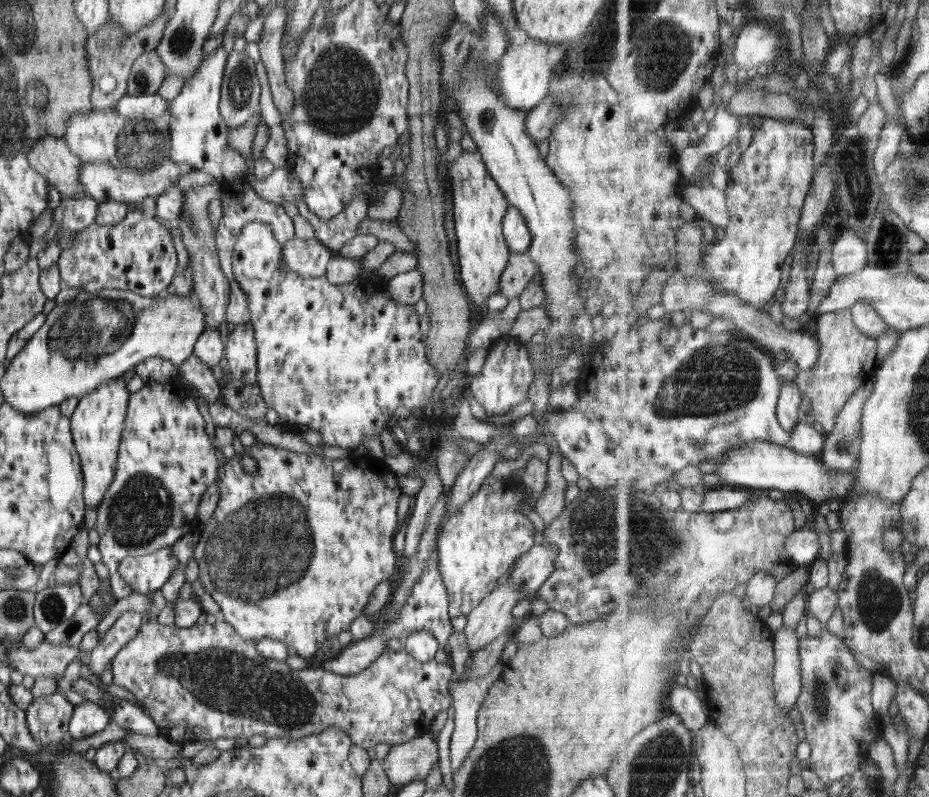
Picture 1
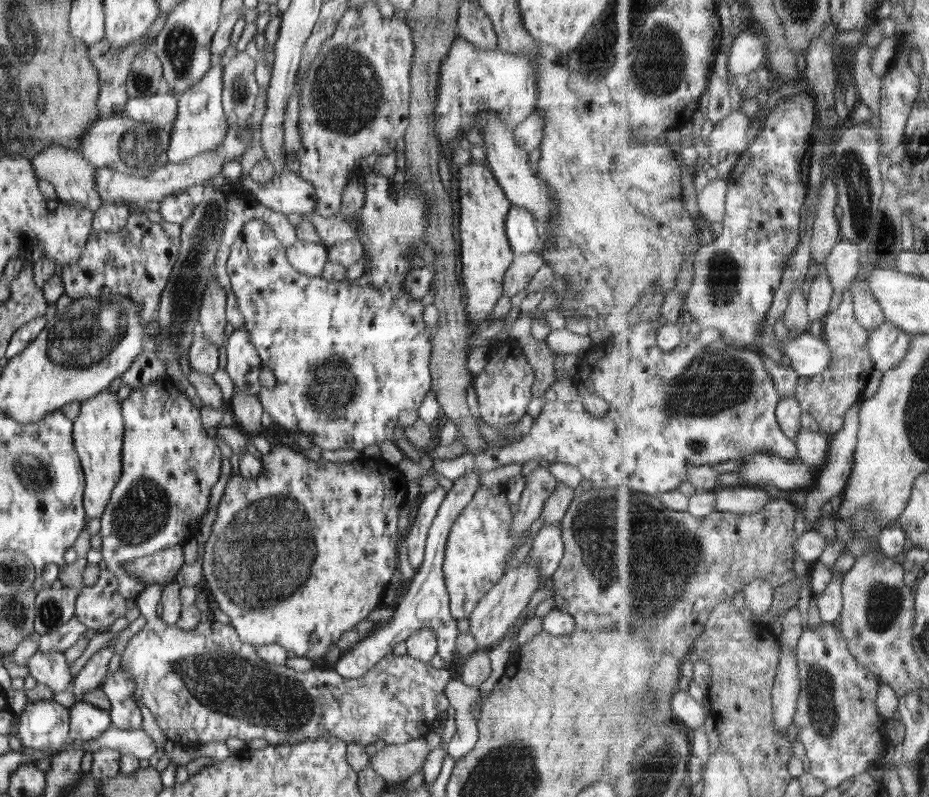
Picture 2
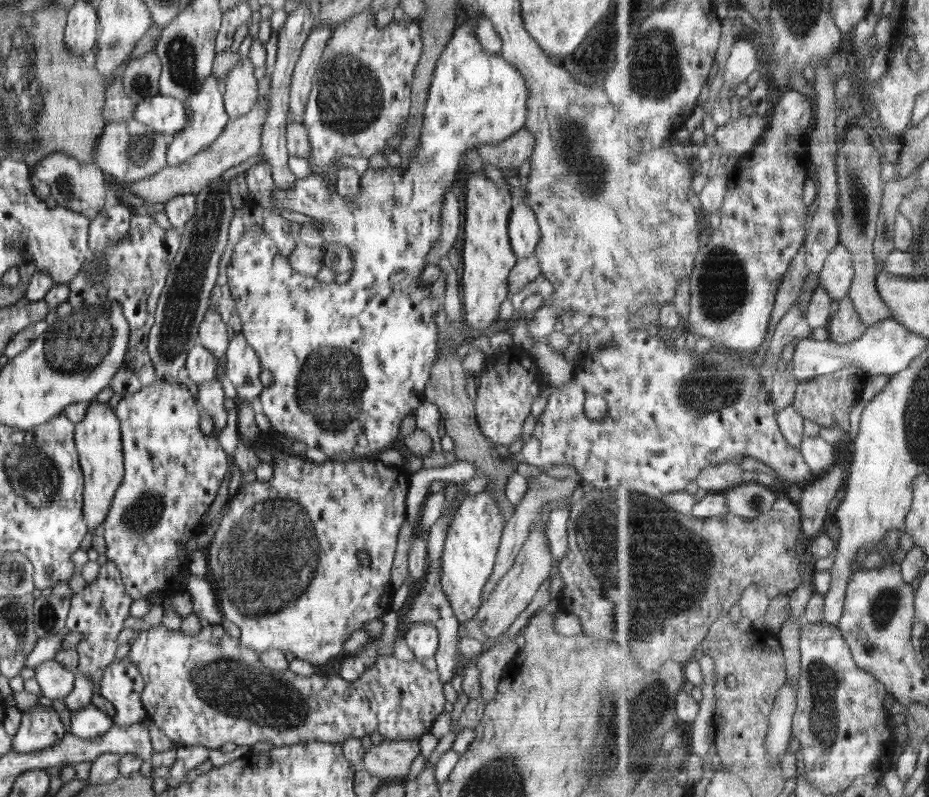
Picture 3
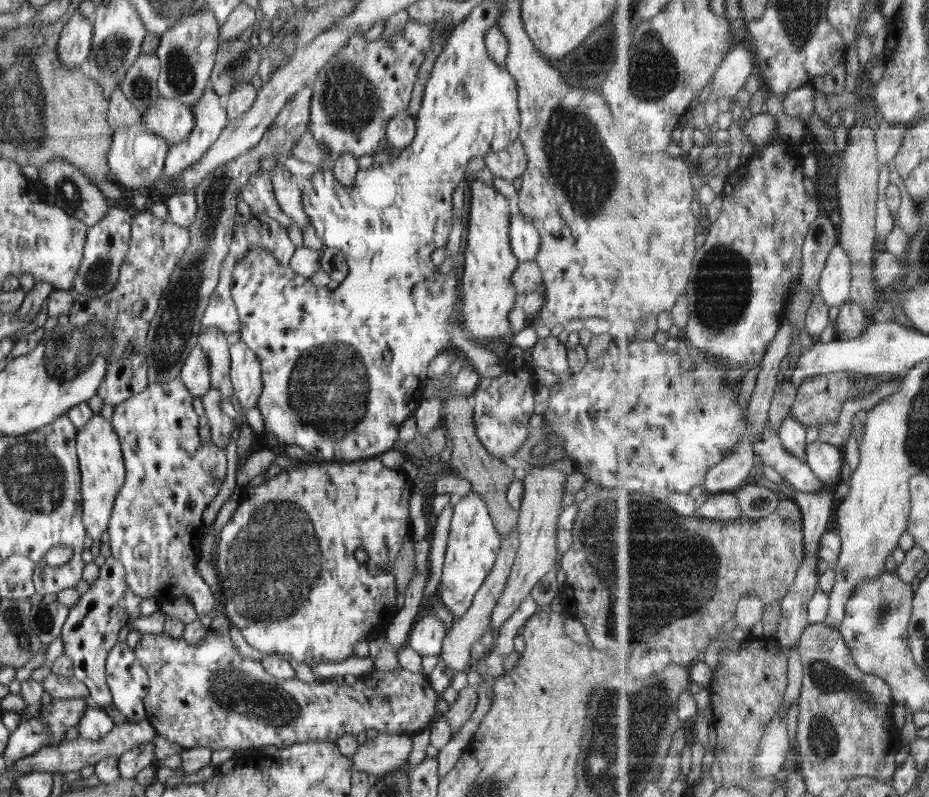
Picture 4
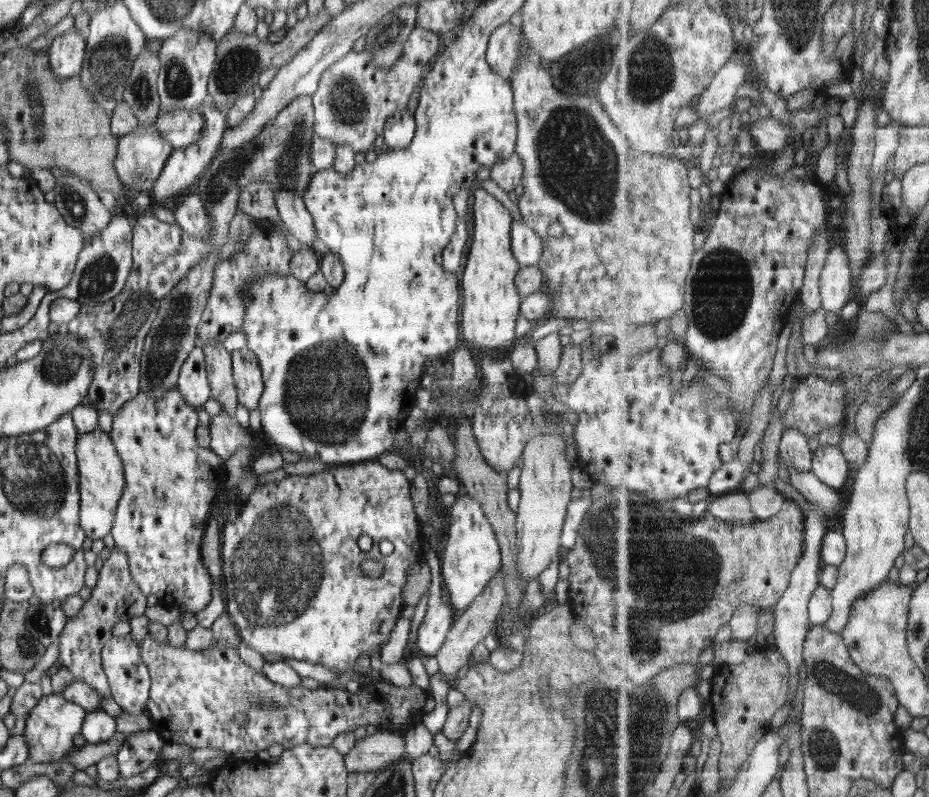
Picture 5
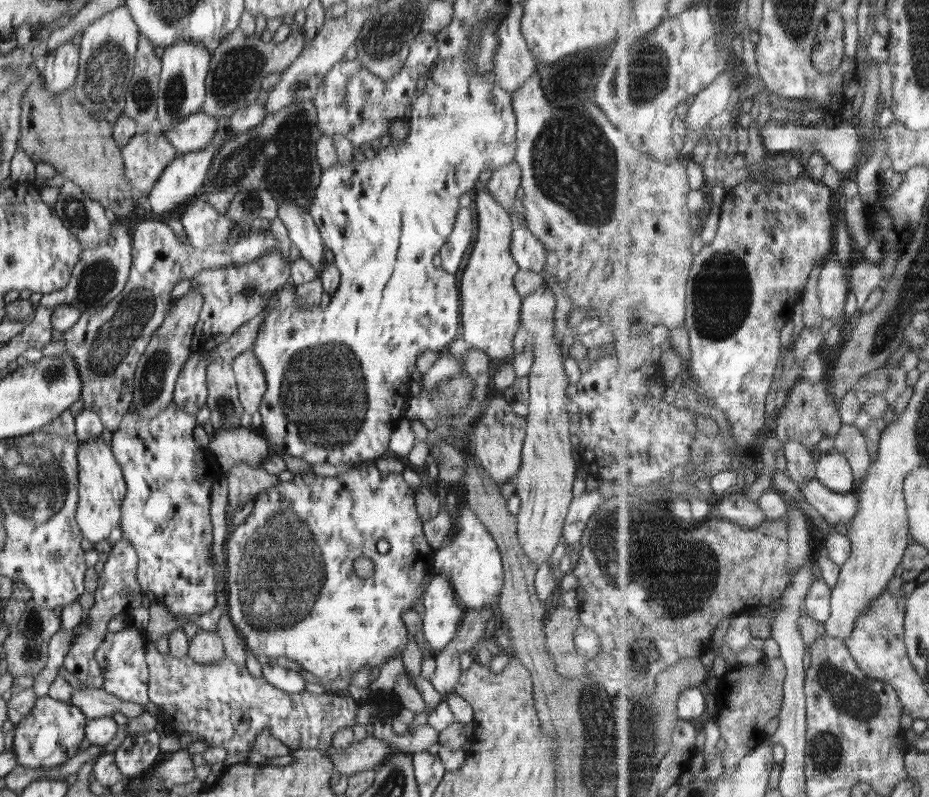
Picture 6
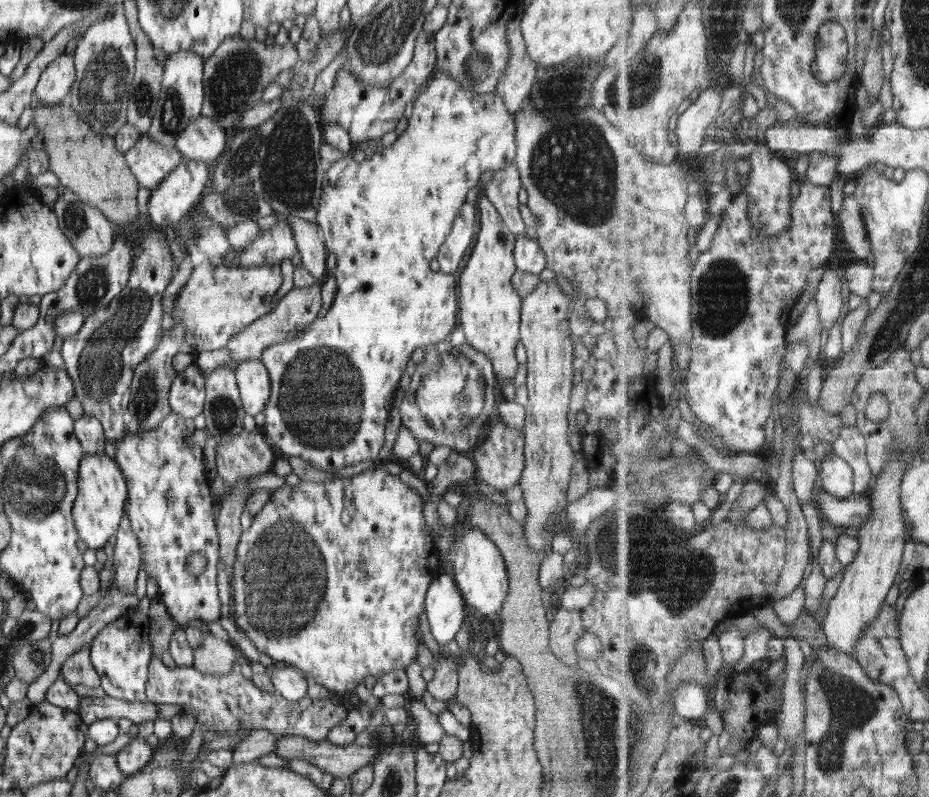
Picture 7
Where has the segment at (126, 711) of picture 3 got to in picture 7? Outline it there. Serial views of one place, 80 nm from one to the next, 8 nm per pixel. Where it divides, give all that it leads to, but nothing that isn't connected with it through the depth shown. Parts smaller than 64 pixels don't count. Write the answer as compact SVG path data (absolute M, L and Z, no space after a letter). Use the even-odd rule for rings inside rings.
M136 608L134 614L120 615L104 626L94 638L90 648L90 661L101 679L101 687L107 696L128 702L146 702L145 688L148 680L152 644L150 618Z

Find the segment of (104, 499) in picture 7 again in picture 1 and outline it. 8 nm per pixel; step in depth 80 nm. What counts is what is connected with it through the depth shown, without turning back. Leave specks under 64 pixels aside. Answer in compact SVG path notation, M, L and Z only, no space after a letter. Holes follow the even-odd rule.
M121 377L113 378L92 392L79 398L70 419L70 430L83 472L85 506L95 510L102 502L116 474L117 458L124 431L126 409L130 393Z

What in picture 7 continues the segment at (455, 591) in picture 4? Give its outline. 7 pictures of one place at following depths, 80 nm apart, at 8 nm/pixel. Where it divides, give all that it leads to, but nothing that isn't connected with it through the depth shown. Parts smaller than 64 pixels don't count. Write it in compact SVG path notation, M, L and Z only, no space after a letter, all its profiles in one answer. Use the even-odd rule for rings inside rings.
M475 525L471 526L472 528L457 541L448 554L440 553L440 572L441 574L447 573L446 562L450 562L452 564L453 579L457 584L457 588L460 589L465 604L476 608L484 616L490 616L495 612L498 613L506 600L509 591L507 568L504 557L494 541Z

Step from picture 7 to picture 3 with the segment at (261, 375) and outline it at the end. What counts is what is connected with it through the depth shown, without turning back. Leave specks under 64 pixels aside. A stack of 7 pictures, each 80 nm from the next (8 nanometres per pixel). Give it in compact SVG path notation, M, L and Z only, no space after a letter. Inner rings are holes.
M242 332L236 333L229 340L225 356L226 375L236 388L236 399L257 403L263 391L260 381L261 362Z

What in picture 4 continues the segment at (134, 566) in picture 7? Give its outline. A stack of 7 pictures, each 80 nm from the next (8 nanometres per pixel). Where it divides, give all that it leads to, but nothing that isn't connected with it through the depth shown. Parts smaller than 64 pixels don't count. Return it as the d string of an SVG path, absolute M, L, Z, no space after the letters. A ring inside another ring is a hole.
M111 556L105 560L104 566L99 568L98 578L80 596L74 608L69 610L62 630L63 654L74 665L73 677L88 688L93 706L102 708L113 705L105 674L108 652L118 644L120 630L142 615L139 609L142 601L143 598L128 586L125 568L120 559Z

